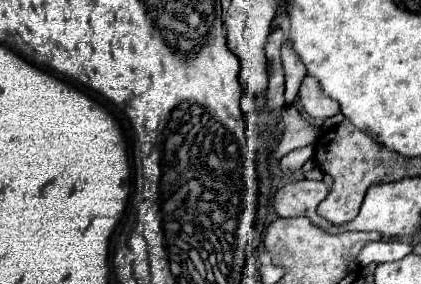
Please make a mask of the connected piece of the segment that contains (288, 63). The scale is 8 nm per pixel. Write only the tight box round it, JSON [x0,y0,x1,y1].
[281,38,307,104]

